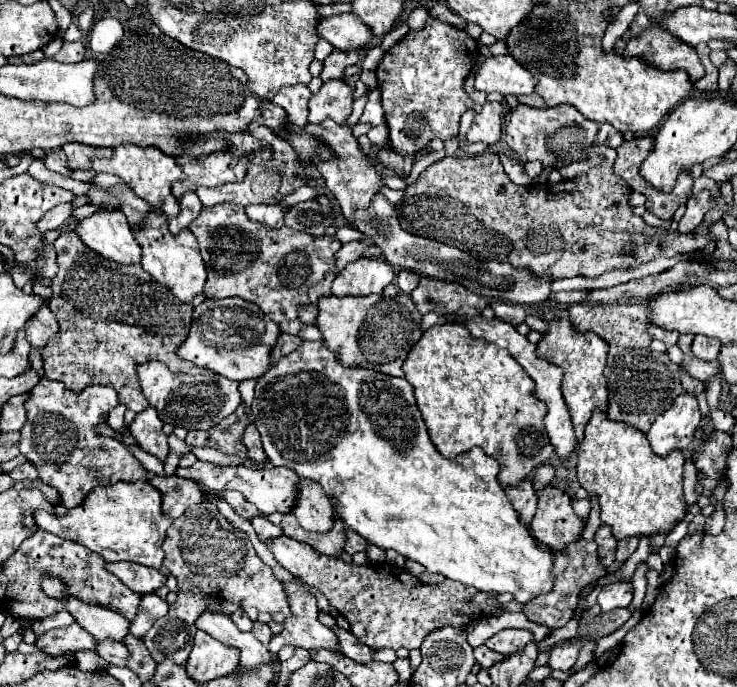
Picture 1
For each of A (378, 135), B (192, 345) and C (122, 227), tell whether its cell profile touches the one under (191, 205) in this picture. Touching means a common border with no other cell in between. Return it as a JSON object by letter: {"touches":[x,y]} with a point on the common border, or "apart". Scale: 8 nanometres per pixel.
{"A":"apart","B":"apart","C":"apart"}

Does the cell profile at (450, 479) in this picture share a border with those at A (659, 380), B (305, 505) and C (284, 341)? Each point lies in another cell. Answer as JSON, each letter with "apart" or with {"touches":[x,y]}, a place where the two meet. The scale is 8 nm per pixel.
{"A":"apart","B":{"touches":[320,486]},"C":{"touches":[287,354]}}

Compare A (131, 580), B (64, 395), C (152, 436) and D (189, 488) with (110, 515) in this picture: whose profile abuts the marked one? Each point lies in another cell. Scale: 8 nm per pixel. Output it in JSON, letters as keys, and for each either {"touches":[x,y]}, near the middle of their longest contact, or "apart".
{"A":{"touches":[134,562]},"B":{"touches":[107,486]},"C":"apart","D":{"touches":[162,500]}}

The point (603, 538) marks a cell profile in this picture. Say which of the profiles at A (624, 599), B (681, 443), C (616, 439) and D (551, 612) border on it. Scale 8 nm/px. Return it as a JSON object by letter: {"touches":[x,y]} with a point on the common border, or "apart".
{"A":"apart","B":"apart","C":{"touches":[611,530]},"D":{"touches":[598,554]}}

